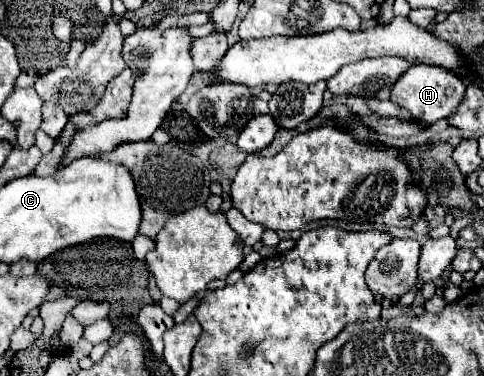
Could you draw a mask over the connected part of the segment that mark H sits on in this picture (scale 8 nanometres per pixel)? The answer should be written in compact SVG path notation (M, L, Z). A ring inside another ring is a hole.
M412 65L394 83L394 87L390 91L390 101L408 109L416 119L430 125L438 119L446 119L458 107L458 101L462 101L464 89L466 89L466 83L460 77L456 77L454 73L450 73L442 67Z

